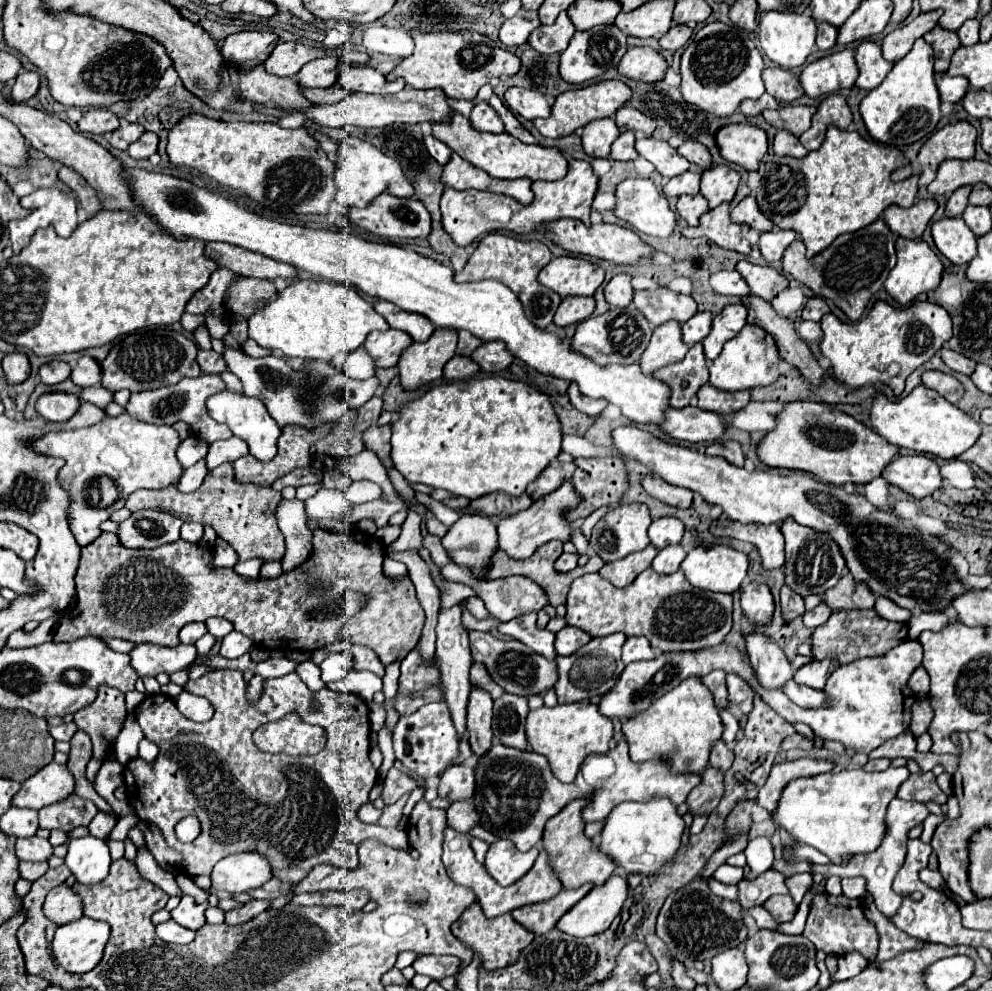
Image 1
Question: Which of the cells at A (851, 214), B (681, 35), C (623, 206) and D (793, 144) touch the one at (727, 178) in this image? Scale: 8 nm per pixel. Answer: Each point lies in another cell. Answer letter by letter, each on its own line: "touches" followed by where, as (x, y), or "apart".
A: apart
B: apart
C: apart
D: apart

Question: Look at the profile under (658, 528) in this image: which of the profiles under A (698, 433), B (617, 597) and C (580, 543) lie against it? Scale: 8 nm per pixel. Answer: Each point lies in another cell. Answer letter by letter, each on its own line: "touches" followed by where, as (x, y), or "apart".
A: apart
B: apart
C: apart

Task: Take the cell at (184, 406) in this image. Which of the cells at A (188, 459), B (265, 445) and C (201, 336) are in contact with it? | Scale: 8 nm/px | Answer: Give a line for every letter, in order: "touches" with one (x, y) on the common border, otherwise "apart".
A: touches (200, 439)
B: touches (212, 417)
C: apart

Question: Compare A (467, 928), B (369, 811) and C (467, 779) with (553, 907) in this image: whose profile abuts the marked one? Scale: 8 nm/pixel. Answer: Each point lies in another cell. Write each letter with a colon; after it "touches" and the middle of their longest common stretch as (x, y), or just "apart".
A: touches (522, 925)
B: apart
C: apart

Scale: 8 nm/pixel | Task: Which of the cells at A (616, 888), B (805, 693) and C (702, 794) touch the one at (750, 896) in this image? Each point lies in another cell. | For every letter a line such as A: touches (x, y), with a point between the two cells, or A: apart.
A: apart
B: apart
C: apart

